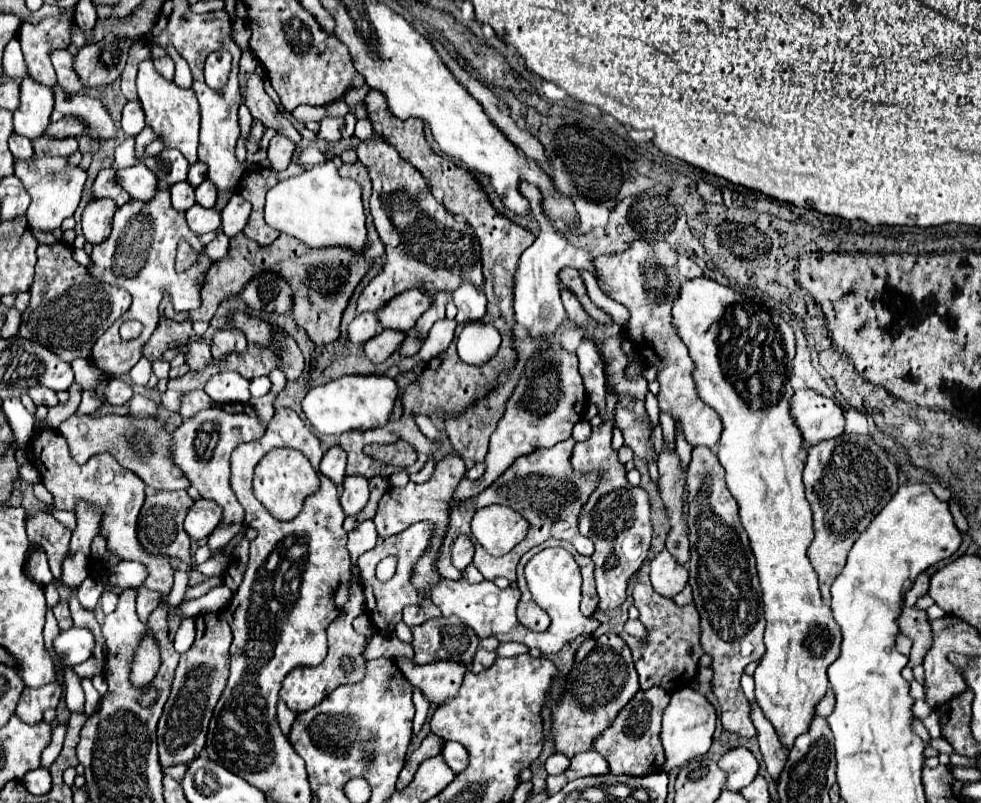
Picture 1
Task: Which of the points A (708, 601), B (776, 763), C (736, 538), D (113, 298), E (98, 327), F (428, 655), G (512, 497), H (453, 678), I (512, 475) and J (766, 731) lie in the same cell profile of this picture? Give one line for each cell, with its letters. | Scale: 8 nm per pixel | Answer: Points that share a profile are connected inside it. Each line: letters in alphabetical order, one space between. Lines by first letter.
A C
B J
D E
F
G I
H

